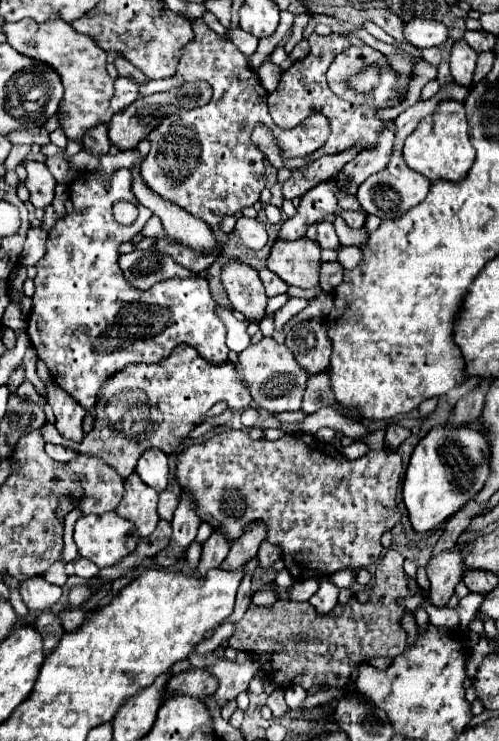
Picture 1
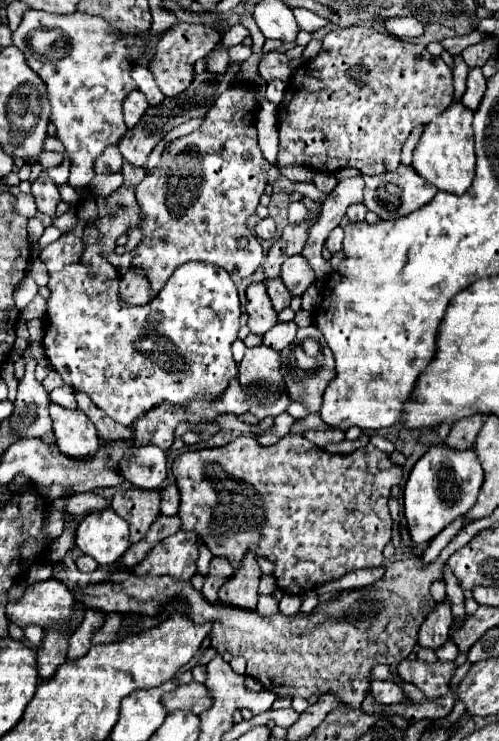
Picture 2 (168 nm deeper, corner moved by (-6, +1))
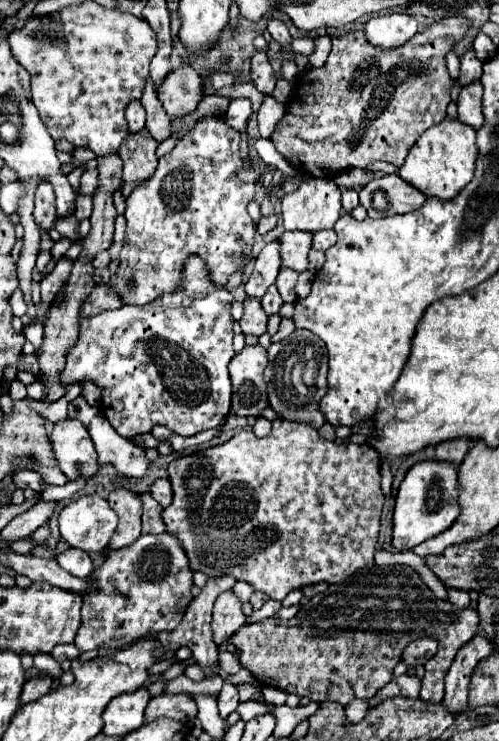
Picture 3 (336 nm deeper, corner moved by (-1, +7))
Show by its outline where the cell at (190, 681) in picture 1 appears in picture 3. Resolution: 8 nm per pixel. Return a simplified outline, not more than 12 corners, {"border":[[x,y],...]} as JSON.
{"border":[[187,694],[151,698],[145,722],[189,722],[197,704]]}

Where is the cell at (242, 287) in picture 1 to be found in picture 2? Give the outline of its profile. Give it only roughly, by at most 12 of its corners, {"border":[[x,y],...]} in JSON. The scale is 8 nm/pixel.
{"border":[[264,282],[246,288],[252,334],[266,334],[278,322]]}

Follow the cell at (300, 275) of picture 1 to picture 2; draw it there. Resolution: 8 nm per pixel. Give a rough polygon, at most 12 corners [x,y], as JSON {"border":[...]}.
{"border":[[296,254],[282,264],[290,294],[304,294],[318,282],[308,258]]}

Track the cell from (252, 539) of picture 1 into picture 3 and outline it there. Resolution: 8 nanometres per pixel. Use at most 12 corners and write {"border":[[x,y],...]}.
{"border":[[233,592],[213,608],[213,642],[221,646],[243,624],[245,614]]}

